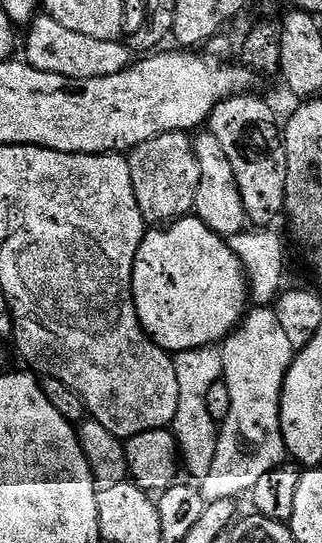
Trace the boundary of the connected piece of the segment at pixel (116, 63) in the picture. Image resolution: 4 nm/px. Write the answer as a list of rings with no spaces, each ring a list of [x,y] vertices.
[[[39,16],[30,24],[26,36],[25,61],[40,72],[52,72],[65,78],[99,78],[116,76],[116,72],[126,69],[132,62],[132,51],[125,41],[92,40],[92,36],[80,36],[56,24],[56,20]]]

